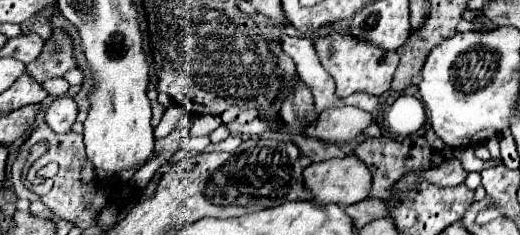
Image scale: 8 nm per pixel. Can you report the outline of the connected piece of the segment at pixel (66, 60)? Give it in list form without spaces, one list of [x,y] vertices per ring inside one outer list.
[[[53,29],[49,41],[45,41],[41,55],[35,63],[27,65],[27,73],[39,83],[51,77],[63,77],[69,69],[79,67],[73,53],[73,39],[65,29]]]

